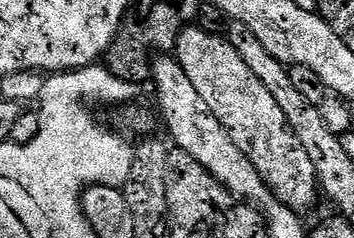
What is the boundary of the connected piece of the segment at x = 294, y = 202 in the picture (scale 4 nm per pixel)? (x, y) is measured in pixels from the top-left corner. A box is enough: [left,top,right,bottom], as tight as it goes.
[173,26,320,212]

